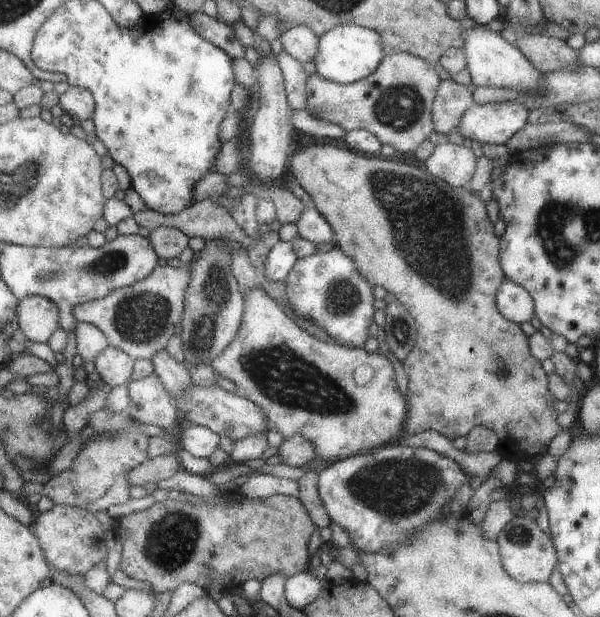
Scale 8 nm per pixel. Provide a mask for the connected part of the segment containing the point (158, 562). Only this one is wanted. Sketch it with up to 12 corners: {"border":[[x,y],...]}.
{"border":[[184,492],[122,517],[119,567],[174,592],[309,569],[293,496]]}

